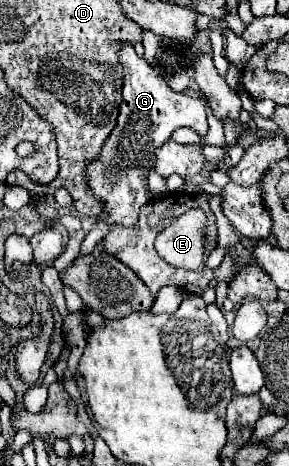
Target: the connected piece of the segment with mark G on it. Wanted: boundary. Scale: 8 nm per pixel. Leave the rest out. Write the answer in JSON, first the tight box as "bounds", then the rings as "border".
{"bounds":[80,42,200,256],"border":[[[122,42],[118,50],[118,60],[124,68],[124,84],[122,84],[122,104],[118,114],[118,124],[112,130],[112,136],[108,136],[100,160],[96,164],[88,164],[88,182],[92,184],[92,192],[104,200],[104,214],[100,214],[100,220],[94,224],[90,234],[80,244],[80,256],[90,254],[96,244],[108,234],[110,224],[124,224],[132,226],[138,220],[138,210],[142,204],[154,198],[154,194],[148,190],[146,178],[152,170],[152,156],[154,150],[158,150],[170,134],[180,128],[180,114],[174,108],[174,102],[182,102],[186,98],[186,118],[200,118],[196,116],[196,108],[192,104],[194,98],[200,100],[200,96],[188,96],[188,94],[176,94],[166,80],[144,60],[136,54],[134,46],[130,42]]]}

